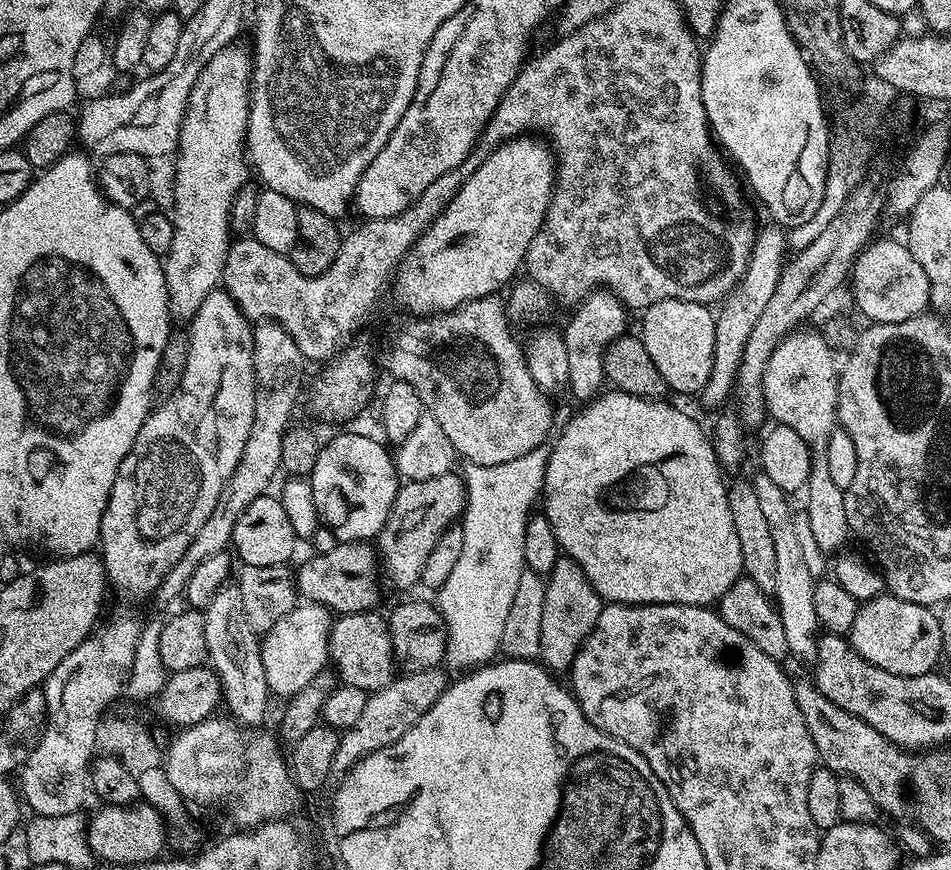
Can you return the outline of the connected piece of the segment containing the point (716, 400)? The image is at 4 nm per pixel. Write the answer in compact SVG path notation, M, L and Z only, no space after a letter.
M780 226L771 227L764 229L761 227L757 231L750 262L746 266L742 278L724 297L719 305L720 312L718 308L715 313L714 366L710 366L710 382L706 382L706 386L698 393L698 400L701 400L708 408L722 407L727 402L728 395L733 395L738 366L742 362L742 350L746 350L746 338L750 338L754 325L762 315L762 309L770 303L770 297L774 295L774 290L778 287L778 280L790 249L785 229Z

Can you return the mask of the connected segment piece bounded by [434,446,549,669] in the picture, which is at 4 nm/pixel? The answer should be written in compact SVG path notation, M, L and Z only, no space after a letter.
M541 446L499 466L463 465L468 503L464 505L462 517L462 554L450 578L442 582L434 597L444 619L444 629L448 631L444 660L449 669L483 666L495 661L501 651L502 630L526 569L522 542L533 511L532 503L541 499L544 490L548 454L549 449Z

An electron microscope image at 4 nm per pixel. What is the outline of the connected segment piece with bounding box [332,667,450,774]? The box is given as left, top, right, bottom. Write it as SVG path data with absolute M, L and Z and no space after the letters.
M443 667L432 668L429 672L400 674L390 682L390 686L371 693L354 726L340 732L333 773L346 773L362 758L374 754L374 750L382 750L382 746L398 742L398 738L402 738L402 734L406 734L406 730L410 730L410 726L414 726L418 718L422 718L422 714L426 714L426 710L430 710L430 706L434 706L434 702L438 702L440 695L447 690L450 683L447 674L449 675Z

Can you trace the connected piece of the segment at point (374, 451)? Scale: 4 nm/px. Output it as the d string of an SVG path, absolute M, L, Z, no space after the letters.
M344 432L321 447L310 473L314 506L318 506L321 525L334 530L337 541L375 541L394 506L402 480L396 471L393 453L377 440L360 432Z

